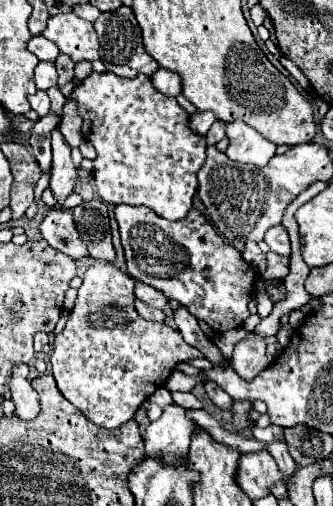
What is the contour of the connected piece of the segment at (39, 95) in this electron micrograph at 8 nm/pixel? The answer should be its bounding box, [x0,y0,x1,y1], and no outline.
[29,91,49,117]

